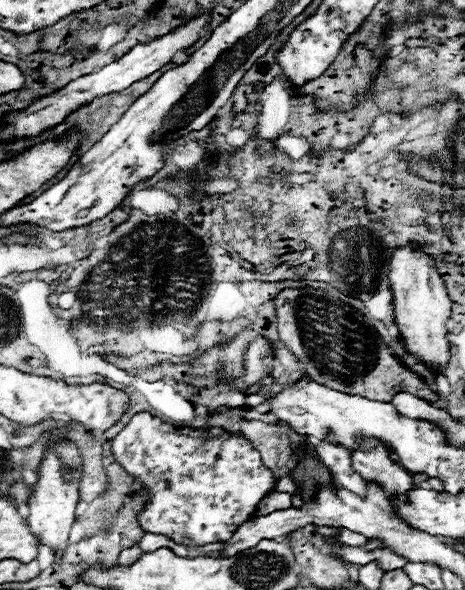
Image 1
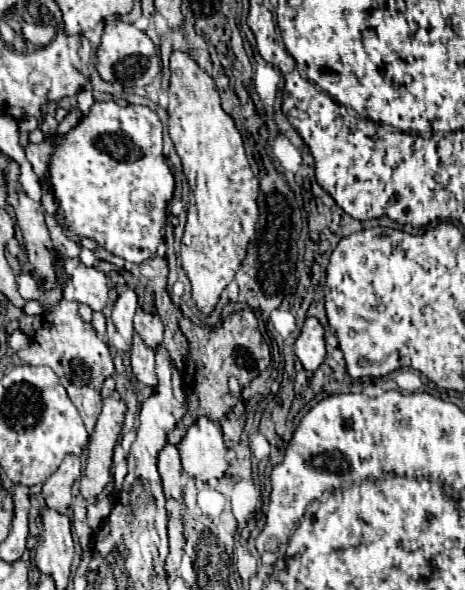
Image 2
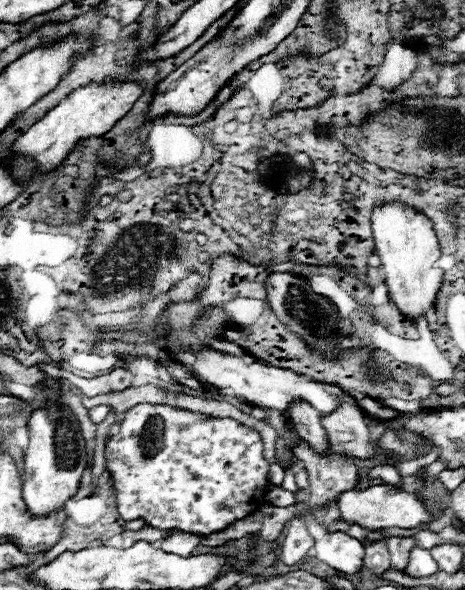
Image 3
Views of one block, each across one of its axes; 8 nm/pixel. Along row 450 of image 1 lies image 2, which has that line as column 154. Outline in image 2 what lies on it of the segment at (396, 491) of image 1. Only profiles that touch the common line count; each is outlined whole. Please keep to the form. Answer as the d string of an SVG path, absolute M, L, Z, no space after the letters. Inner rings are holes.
M134 334L134 342L132 342L132 350L130 350L130 358L132 358L132 372L136 376L136 380L140 384L146 386L156 386L156 364L154 364L154 350L150 346L144 344L144 340Z

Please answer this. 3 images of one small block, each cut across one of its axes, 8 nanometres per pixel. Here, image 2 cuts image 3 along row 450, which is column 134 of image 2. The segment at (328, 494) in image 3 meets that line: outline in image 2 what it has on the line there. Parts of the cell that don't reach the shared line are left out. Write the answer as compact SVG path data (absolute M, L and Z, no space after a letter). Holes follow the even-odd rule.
M126 290L118 296L116 304L114 304L114 310L112 310L112 320L114 320L114 326L116 330L122 334L122 338L126 340L128 348L132 346L132 334L134 334L134 326L132 326L132 318L134 318L134 312L138 308L138 300L136 300L136 294L132 290Z

